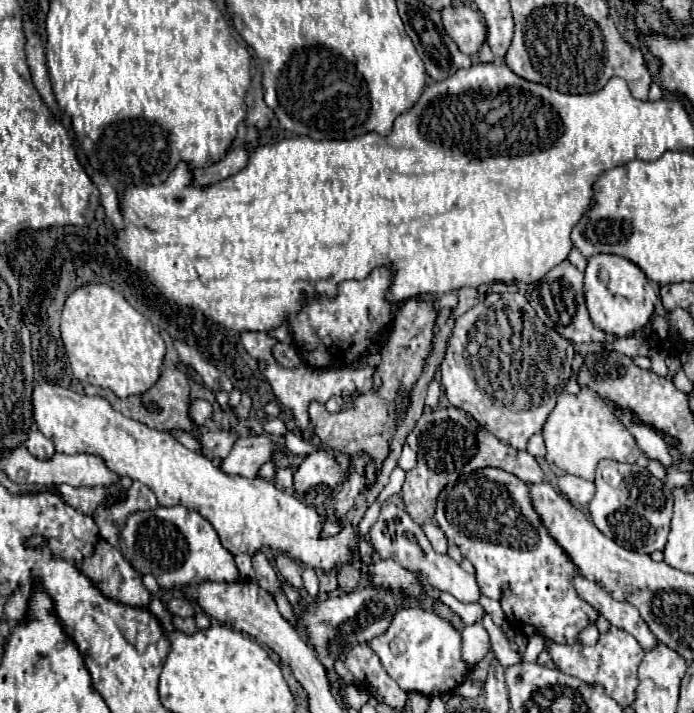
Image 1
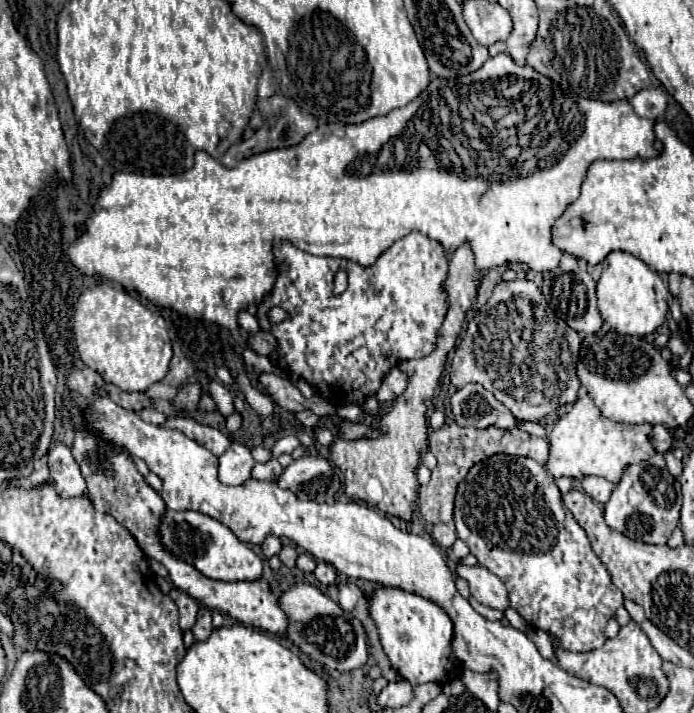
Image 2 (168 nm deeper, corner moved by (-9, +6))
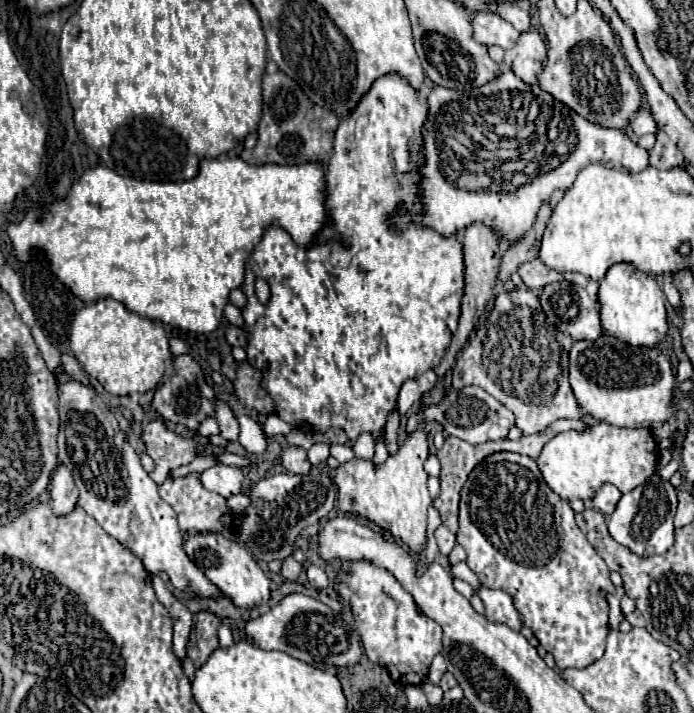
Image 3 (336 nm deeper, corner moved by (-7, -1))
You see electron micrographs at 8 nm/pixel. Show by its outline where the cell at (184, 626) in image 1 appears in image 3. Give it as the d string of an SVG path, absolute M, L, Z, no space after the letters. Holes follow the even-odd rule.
M198 611L194 615L194 625L192 625L186 653L192 659L196 669L204 665L204 661L212 655L212 649L218 649L218 625L220 623L222 623L222 617L214 615L212 611Z

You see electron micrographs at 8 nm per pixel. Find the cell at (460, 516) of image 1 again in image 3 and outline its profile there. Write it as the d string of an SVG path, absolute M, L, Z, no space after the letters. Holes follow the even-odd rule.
M498 451L472 469L462 489L460 529L456 539L466 549L466 563L478 575L480 583L488 589L502 589L512 597L524 625L530 627L540 645L554 655L558 669L584 669L604 655L608 635L608 601L598 595L598 589L616 593L616 587L610 581L610 569L574 523L570 503L564 503L544 479L540 493L540 469L534 459L520 453ZM534 507L538 507L538 519L528 529L526 517L534 513Z

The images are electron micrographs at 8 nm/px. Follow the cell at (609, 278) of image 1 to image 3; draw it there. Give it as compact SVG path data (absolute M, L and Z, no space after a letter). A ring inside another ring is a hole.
M618 263L608 269L606 277L600 281L598 299L602 305L600 321L604 331L608 331L610 335L614 335L616 339L628 345L654 347L668 333L664 291L652 275L636 271L630 263Z

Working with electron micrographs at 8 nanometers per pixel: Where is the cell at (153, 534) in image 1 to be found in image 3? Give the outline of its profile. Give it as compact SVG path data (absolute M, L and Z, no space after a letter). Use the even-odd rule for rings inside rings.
M198 533L186 539L184 549L188 557L196 563L196 567L240 609L252 609L270 601L270 579L258 567L258 563L250 557L244 545L226 539L218 533Z

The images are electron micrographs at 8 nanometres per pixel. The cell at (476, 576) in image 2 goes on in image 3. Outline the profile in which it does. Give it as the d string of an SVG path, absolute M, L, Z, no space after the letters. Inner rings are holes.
M482 587L478 591L478 595L484 601L484 607L486 607L486 613L484 615L486 615L488 621L504 623L504 625L508 625L514 631L520 631L524 627L522 617L516 611L516 607L512 605L512 597L506 591Z

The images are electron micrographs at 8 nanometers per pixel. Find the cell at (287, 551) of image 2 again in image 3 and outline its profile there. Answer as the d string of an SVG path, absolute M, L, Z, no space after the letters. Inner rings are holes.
M288 557L288 559L282 561L280 573L282 573L284 579L288 579L288 581L296 581L296 577L300 575L300 571L302 571L302 565L300 565L294 557Z

